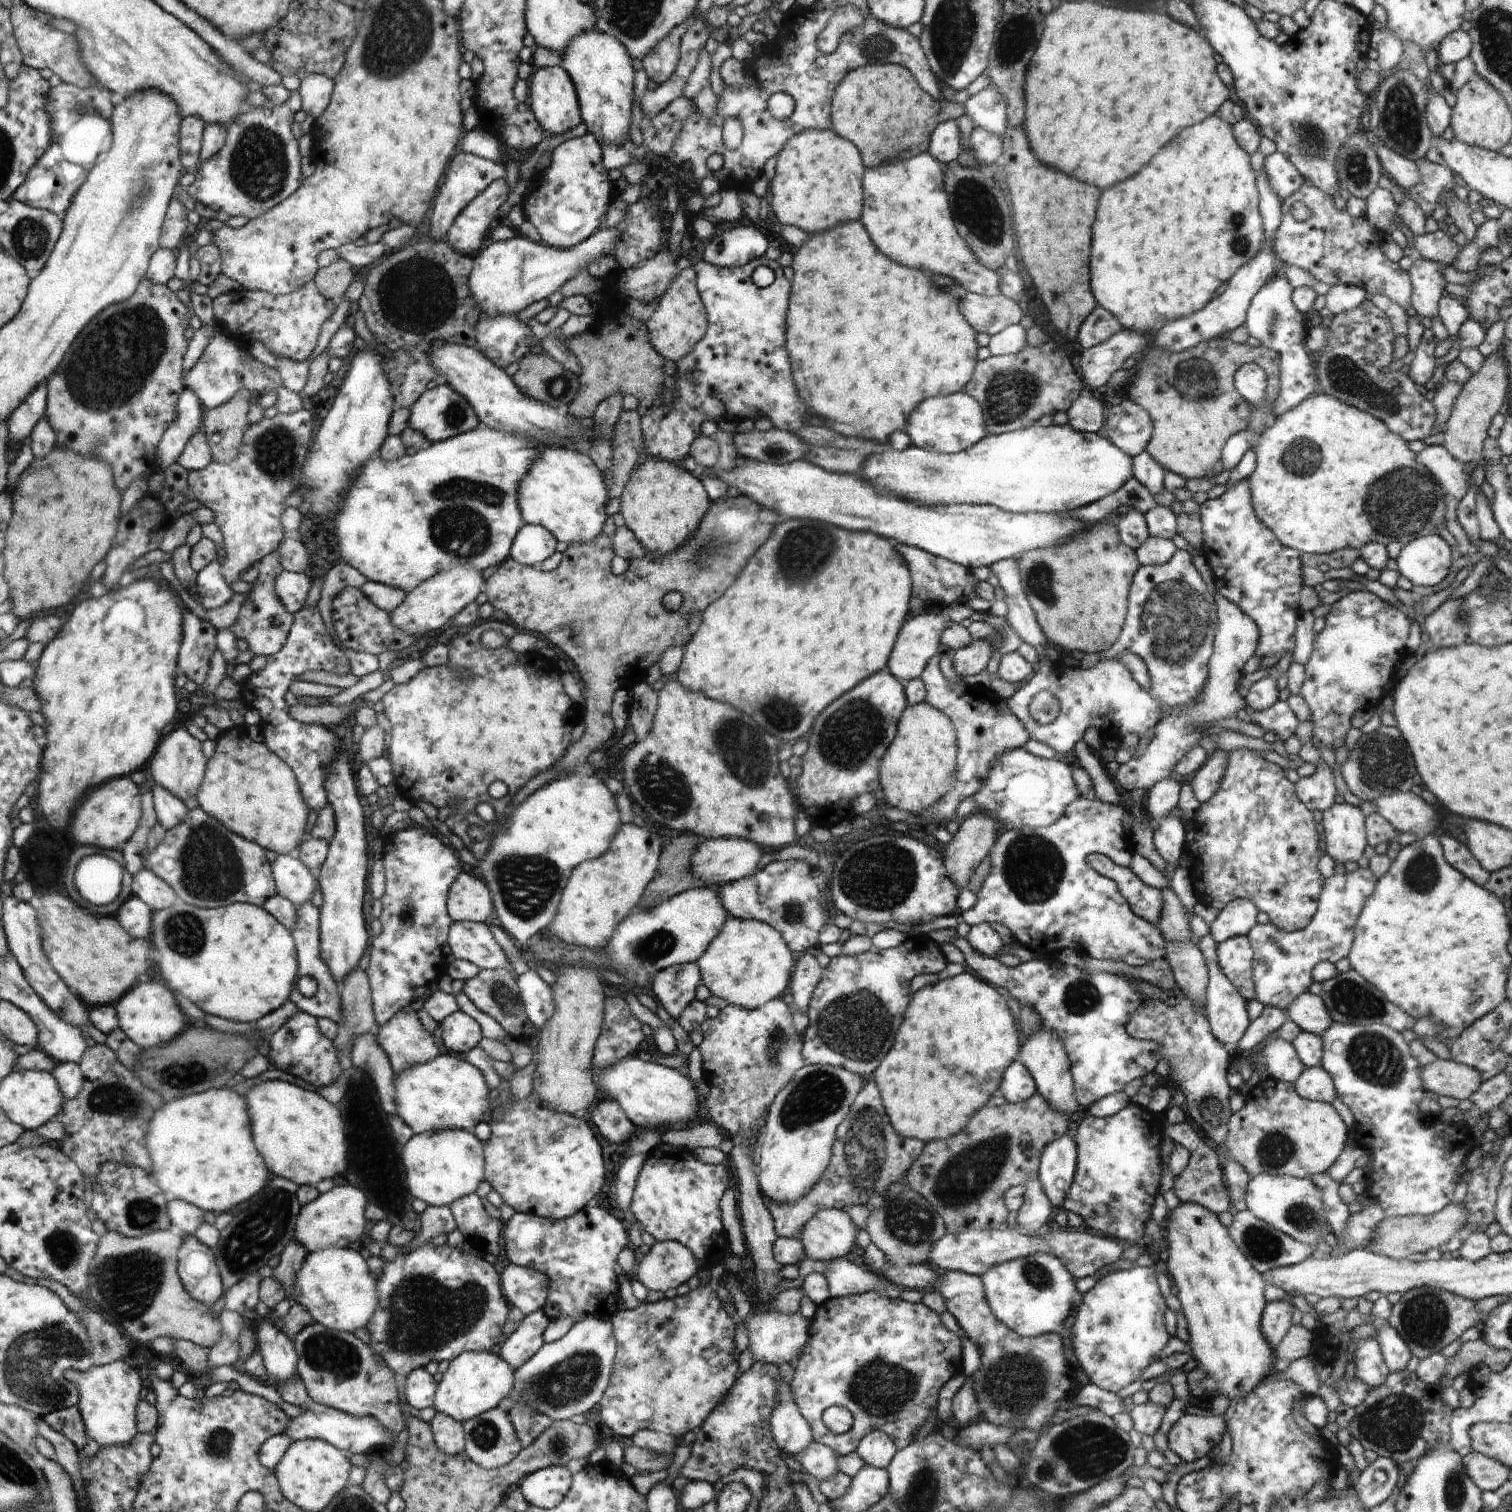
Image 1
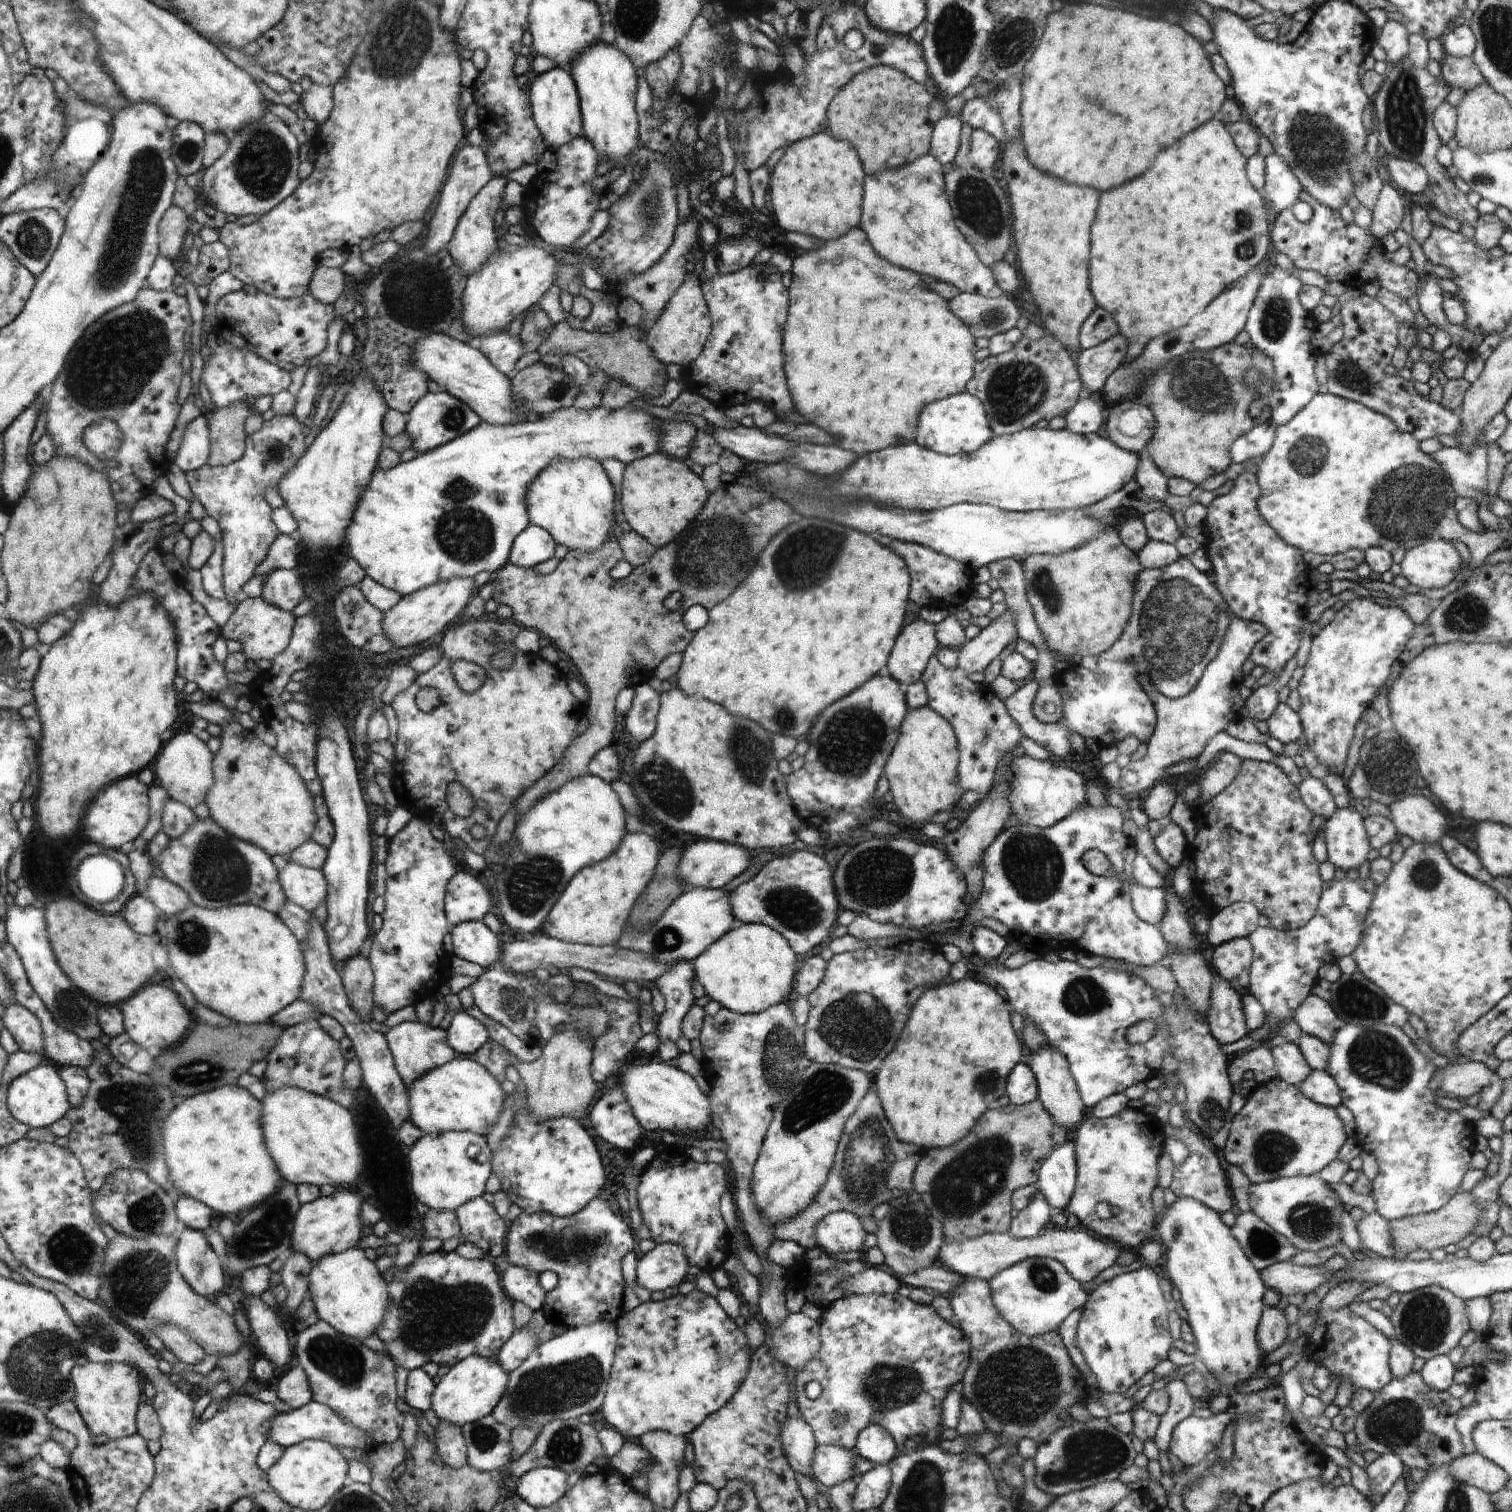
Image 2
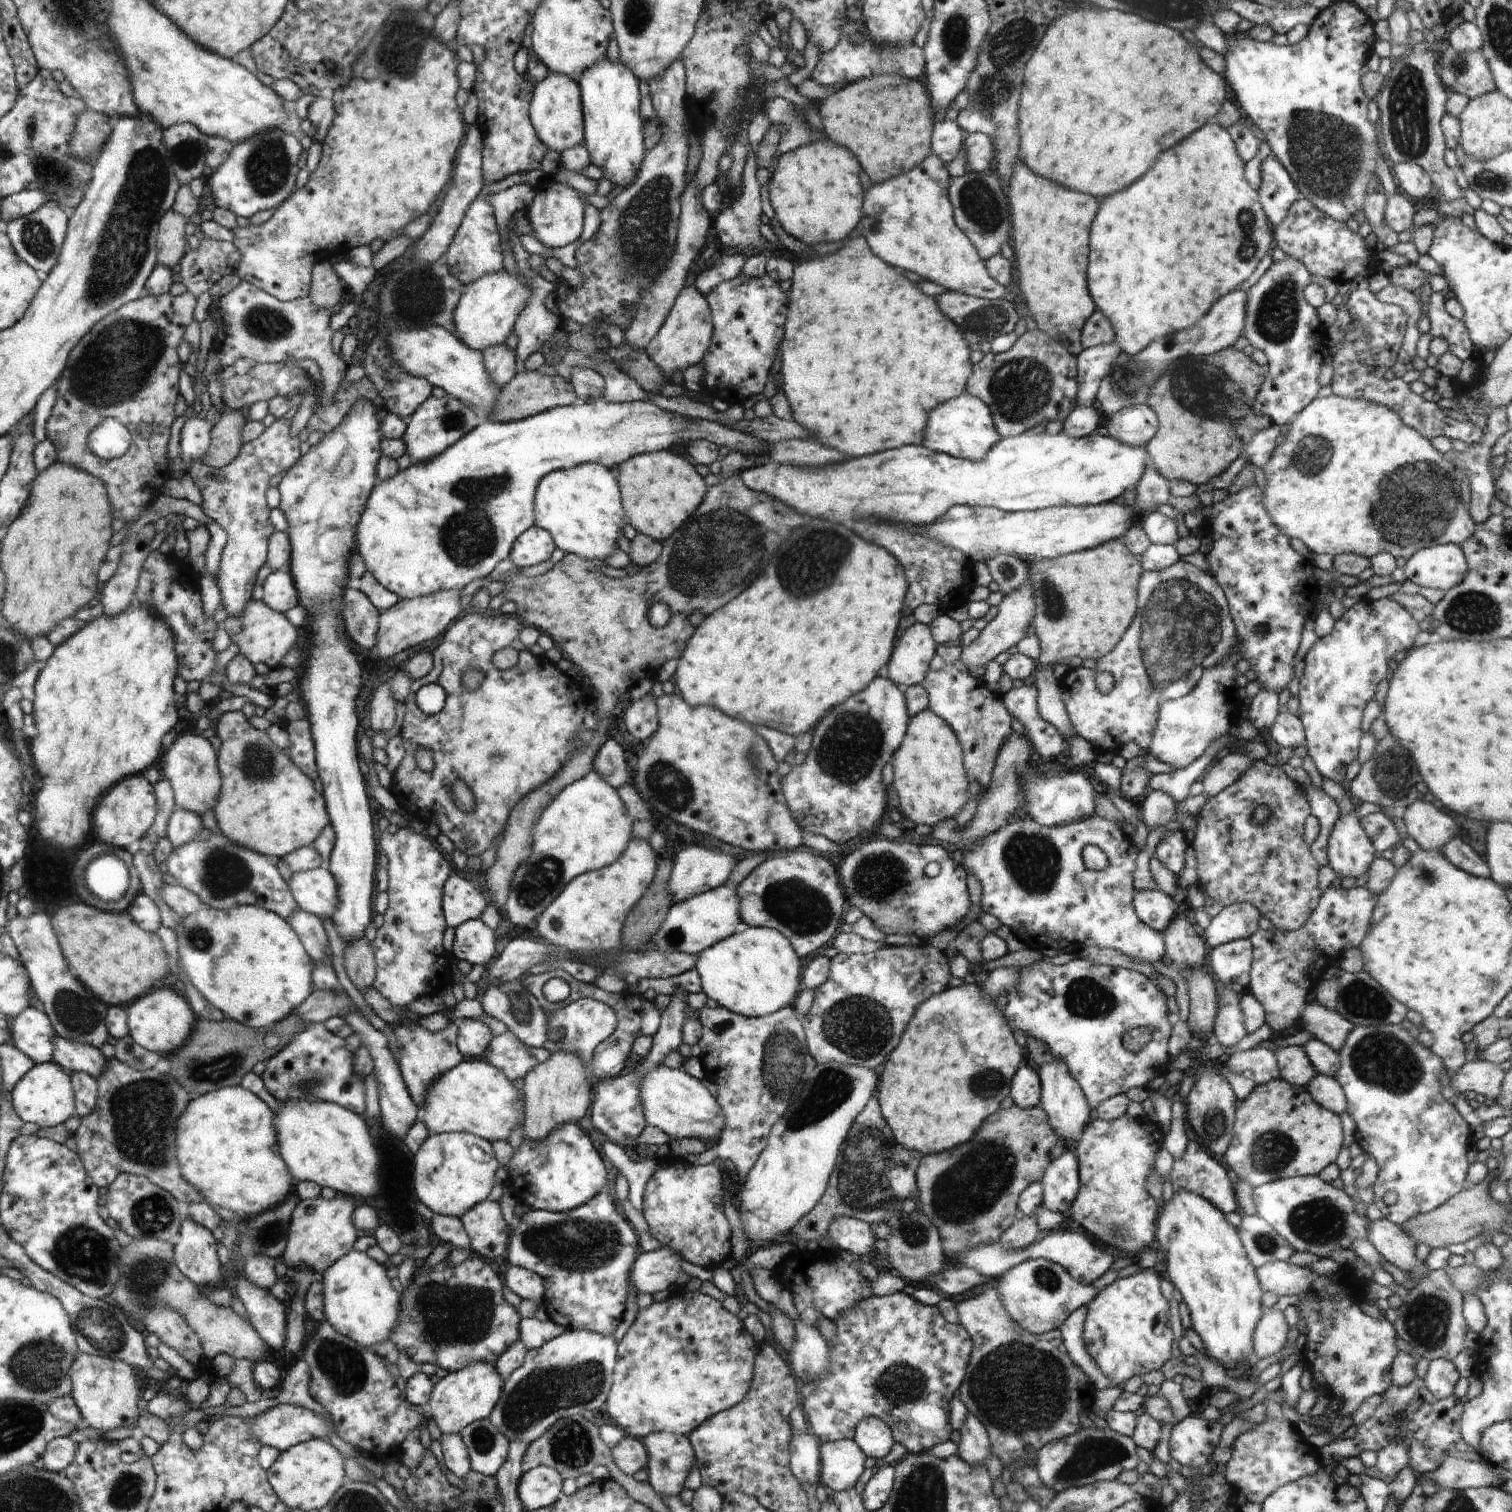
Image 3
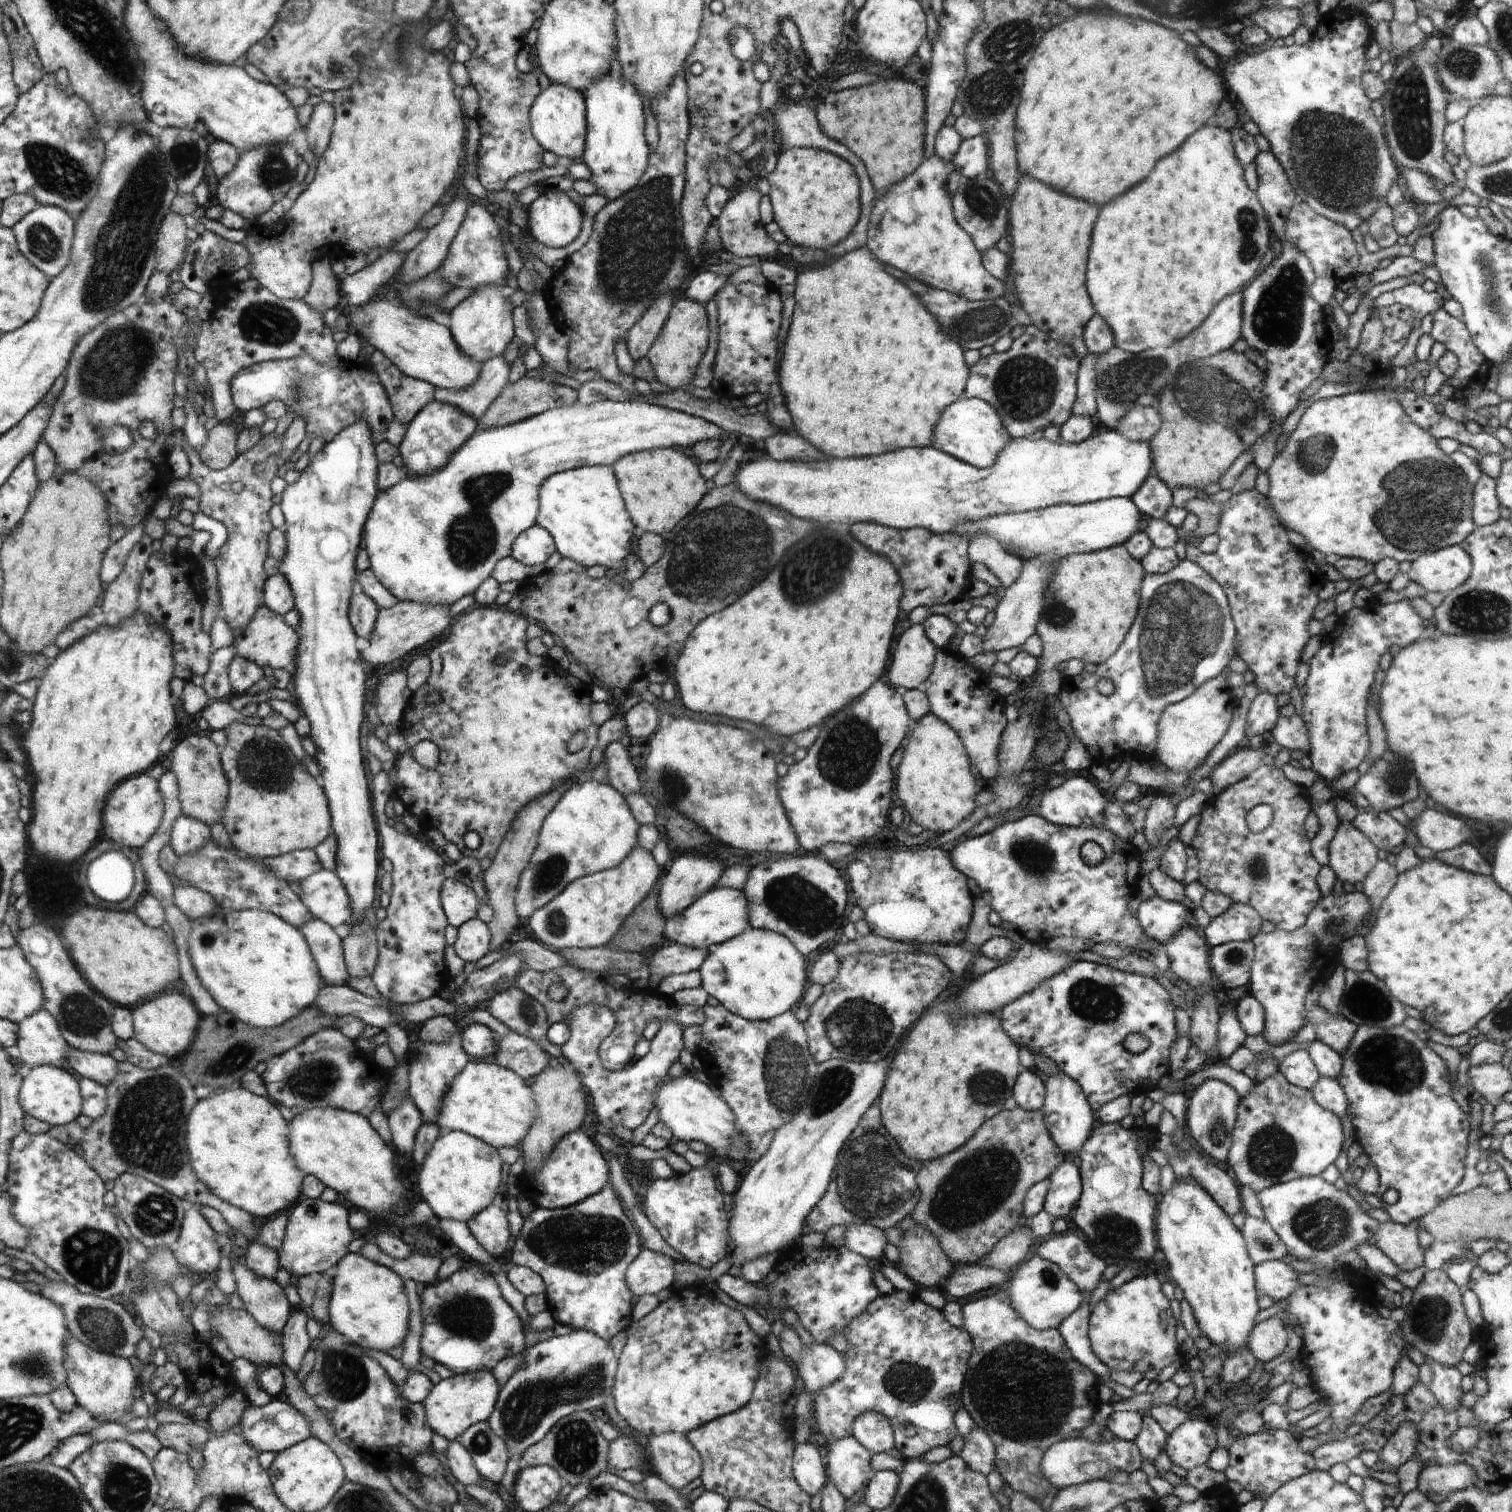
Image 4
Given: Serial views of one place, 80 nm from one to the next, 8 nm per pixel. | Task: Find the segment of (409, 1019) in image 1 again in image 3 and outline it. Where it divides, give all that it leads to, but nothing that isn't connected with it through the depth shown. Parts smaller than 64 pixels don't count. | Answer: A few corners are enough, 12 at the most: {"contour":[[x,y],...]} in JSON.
{"contour":[[458,1019],[440,1032],[399,1023],[398,1063],[419,1108],[430,1086],[464,1060]]}

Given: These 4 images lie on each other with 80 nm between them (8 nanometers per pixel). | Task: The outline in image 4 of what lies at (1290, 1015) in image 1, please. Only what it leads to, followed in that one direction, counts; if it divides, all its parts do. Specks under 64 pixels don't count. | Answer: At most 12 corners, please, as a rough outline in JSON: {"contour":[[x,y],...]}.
{"contour":[[1314,1006],[1316,1040],[1344,1054],[1358,1026]]}

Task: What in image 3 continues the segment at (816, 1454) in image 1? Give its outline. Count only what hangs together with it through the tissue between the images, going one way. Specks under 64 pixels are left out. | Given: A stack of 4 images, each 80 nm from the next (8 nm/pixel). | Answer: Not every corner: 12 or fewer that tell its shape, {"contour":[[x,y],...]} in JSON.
{"contour":[[854,1440],[818,1445],[829,1493],[855,1489],[867,1456]]}

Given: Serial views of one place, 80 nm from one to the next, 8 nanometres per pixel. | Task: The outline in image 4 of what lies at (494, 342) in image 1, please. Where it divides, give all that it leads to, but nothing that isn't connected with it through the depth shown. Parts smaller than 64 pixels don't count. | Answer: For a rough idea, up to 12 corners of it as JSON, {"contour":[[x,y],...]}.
{"contour":[[504,356],[482,362],[470,388],[436,388],[436,401],[477,420],[509,385]]}

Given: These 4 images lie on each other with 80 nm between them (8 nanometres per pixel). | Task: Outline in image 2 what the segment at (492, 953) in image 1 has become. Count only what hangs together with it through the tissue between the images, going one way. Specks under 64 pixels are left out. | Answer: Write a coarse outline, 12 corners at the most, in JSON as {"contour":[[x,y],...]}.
{"contour":[[484,922],[451,933],[452,955],[488,969],[500,958]]}

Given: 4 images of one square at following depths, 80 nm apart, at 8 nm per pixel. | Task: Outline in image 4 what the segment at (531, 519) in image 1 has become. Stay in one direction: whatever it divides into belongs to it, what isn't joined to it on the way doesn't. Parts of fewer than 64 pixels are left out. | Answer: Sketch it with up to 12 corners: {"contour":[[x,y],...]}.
{"contour":[[612,467],[552,475],[538,525],[562,557],[612,569],[636,526]]}

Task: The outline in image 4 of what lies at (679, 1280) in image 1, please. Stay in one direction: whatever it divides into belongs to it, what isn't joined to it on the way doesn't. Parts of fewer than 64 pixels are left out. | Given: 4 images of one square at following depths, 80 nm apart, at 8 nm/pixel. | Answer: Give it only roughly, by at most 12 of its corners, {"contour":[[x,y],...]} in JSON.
{"contour":[[645,1249],[627,1269],[639,1298],[674,1282],[674,1262]]}

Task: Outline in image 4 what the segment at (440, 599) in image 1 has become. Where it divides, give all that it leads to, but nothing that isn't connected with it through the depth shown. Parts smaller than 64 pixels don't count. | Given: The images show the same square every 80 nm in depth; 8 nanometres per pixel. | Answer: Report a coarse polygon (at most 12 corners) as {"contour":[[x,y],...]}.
{"contour":[[448,604],[382,608],[364,663],[390,665],[438,638]]}

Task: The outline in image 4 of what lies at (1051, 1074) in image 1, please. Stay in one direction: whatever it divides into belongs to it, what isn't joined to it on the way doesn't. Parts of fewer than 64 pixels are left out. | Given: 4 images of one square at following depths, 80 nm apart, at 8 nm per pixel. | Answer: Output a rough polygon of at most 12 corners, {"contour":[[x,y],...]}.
{"contour":[[1058,1070],[1043,1077],[1044,1123],[1062,1154],[1092,1132],[1082,1088]]}

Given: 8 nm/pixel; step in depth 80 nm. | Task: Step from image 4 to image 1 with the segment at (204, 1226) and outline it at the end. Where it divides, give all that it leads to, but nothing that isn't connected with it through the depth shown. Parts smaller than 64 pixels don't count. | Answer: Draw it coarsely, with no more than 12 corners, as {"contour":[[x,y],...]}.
{"contour":[[184,1235],[178,1273],[212,1310],[224,1290],[214,1253]]}

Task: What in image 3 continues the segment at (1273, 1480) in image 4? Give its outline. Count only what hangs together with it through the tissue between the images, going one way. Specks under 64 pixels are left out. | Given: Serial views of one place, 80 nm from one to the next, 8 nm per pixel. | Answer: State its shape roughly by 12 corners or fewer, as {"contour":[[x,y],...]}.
{"contour":[[1279,1390],[1264,1420],[1236,1438],[1219,1471],[1258,1506],[1323,1469],[1317,1448],[1283,1417]]}

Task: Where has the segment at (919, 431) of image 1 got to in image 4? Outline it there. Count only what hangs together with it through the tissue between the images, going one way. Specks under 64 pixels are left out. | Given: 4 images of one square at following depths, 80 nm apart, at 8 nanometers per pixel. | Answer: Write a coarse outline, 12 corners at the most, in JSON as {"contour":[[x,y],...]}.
{"contour":[[964,394],[930,446],[977,468],[1008,447],[1002,417]]}

